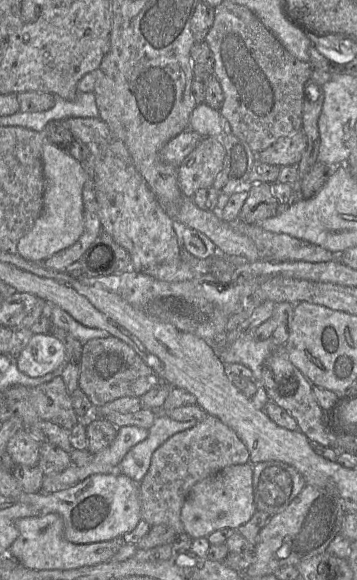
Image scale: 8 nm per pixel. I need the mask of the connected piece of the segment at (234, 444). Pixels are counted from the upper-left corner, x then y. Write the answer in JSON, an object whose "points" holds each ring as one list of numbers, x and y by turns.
{"points":[[208,414,204,420,197,422,194,427,169,437,153,453,149,470,142,481,138,483,141,518,150,526,166,525,172,527,177,534,184,532,180,514,191,488,197,482,218,473,228,466,245,464,249,461,249,451,236,432,219,418]]}

